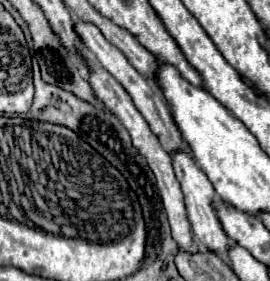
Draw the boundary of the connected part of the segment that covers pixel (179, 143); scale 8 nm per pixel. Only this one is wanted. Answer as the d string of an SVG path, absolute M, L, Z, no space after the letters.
M76 19L74 31L76 31L78 39L82 41L82 45L84 45L84 47L102 63L102 67L104 67L106 71L110 71L110 75L128 91L128 95L132 97L136 109L144 115L144 119L148 121L150 129L158 135L162 147L164 147L168 153L174 153L174 151L178 151L178 149L190 151L188 145L182 141L180 131L178 131L176 125L172 123L172 115L170 115L170 109L168 109L168 105L166 105L162 93L160 93L152 83L148 83L148 79L146 79L144 75L140 75L140 73L128 63L128 59L124 59L124 53L122 53L118 47L112 47L112 43L108 43L108 41L104 39L104 35L100 35L100 29L98 29L94 23L84 23L84 21Z

